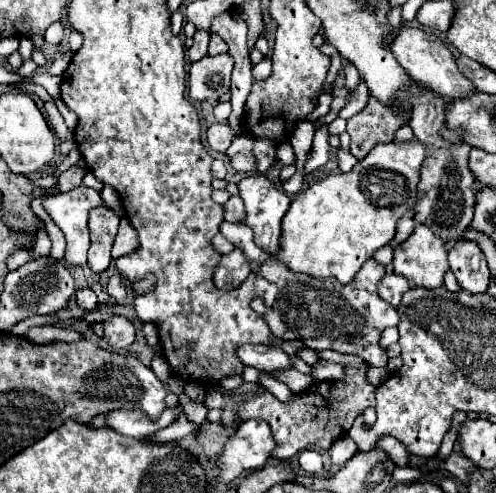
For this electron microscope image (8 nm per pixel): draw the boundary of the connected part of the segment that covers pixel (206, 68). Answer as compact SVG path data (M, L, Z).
M231 54L205 56L191 64L189 70L189 96L197 102L217 102L231 84L233 58Z

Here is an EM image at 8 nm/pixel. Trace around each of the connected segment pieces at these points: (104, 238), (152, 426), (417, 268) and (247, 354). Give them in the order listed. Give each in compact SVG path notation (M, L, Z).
M99 206L99 208L91 208L89 212L89 232L91 232L91 248L89 248L89 258L87 258L87 266L93 272L103 272L107 270L107 266L111 264L111 248L113 248L113 240L117 234L117 226L119 226L119 218Z
M177 404L175 408L165 408L159 420L151 422L141 410L113 410L107 414L107 426L117 430L123 436L131 436L137 440L147 440L157 430L169 426L183 414L183 406Z
M417 226L405 242L395 246L393 266L411 286L443 286L443 276L449 272L445 242L435 238L427 226Z
M241 346L239 348L239 358L247 366L255 366L259 370L287 370L293 366L293 360L299 360L297 354L289 356L281 348L267 348L267 346Z

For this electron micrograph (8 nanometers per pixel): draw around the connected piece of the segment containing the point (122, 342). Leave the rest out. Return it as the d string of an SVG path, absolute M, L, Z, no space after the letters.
M111 316L105 322L105 334L109 346L113 348L127 348L135 340L135 326L125 316Z

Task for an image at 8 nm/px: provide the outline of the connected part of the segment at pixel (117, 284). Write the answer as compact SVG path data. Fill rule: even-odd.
M115 274L115 276L111 276L111 278L109 278L107 294L109 294L109 298L111 298L113 302L117 302L117 304L121 304L121 302L125 300L125 286L123 286L123 282L121 282L121 276L119 276L119 274Z

